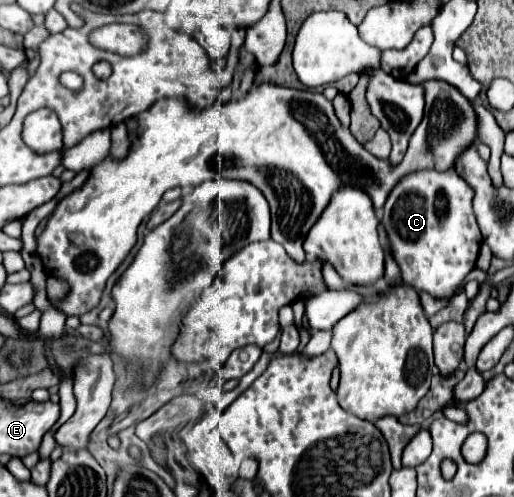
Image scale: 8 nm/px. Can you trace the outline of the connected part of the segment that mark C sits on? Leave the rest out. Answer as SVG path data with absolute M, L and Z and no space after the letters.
M421 169L405 175L391 191L385 201L383 213L383 227L389 237L391 253L401 269L403 283L411 285L417 291L427 291L437 299L451 299L459 287L459 283L475 269L475 261L479 255L479 247L483 243L479 225L473 213L473 189L455 173L449 171L435 171L435 169Z

